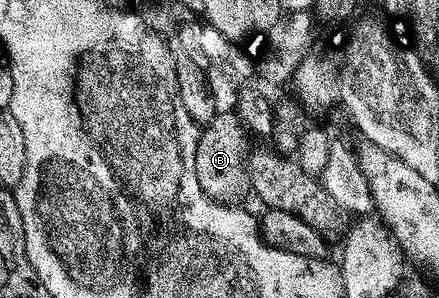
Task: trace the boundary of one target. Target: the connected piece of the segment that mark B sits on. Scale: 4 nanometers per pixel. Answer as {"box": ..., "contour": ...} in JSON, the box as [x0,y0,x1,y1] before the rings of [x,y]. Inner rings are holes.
{"box":[195,112,249,203],"contour":[[[216,112],[210,121],[202,126],[199,141],[195,144],[195,170],[197,183],[201,183],[201,191],[207,197],[220,203],[236,203],[243,196],[248,196],[249,182],[247,179],[247,139],[245,126],[239,120],[238,112]]]}

